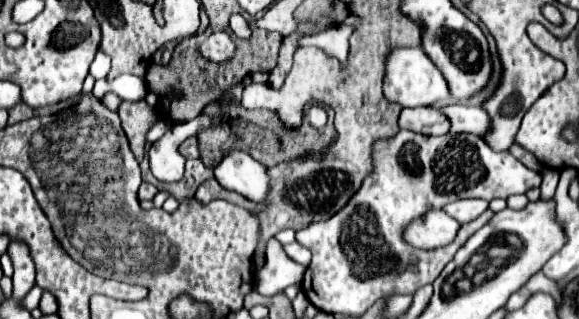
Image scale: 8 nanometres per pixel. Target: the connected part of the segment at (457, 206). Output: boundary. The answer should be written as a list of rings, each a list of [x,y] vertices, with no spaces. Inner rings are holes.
[[[456,200],[452,204],[446,204],[444,212],[458,220],[460,224],[464,224],[478,218],[486,208],[488,208],[486,200]]]

